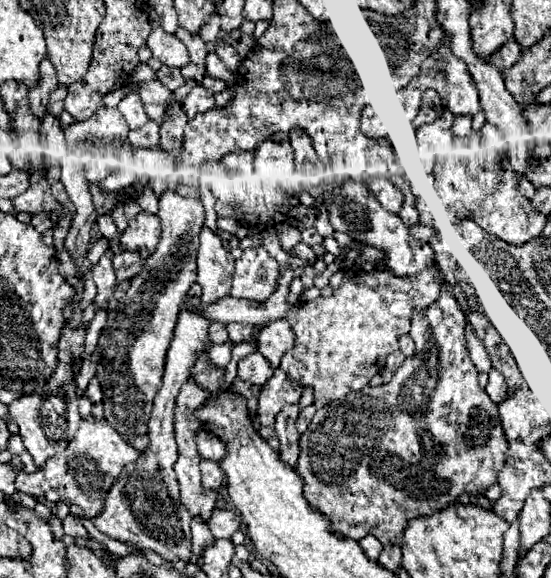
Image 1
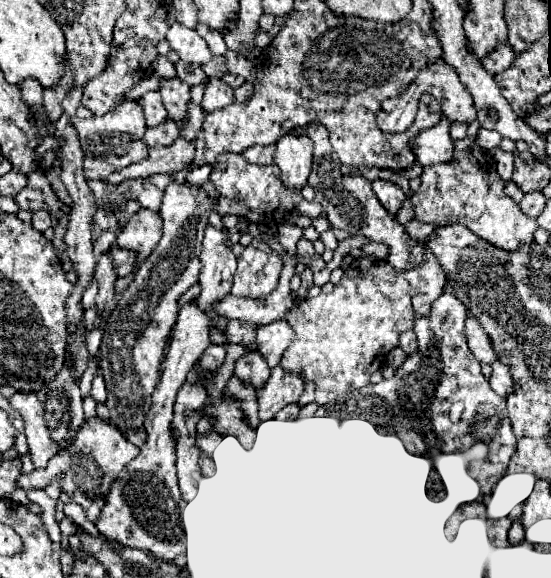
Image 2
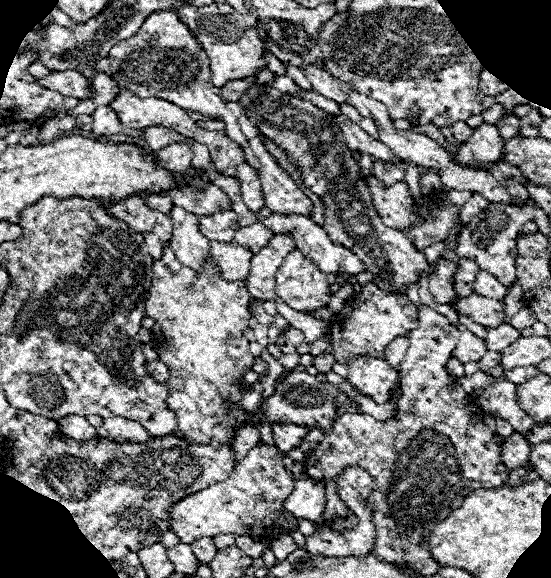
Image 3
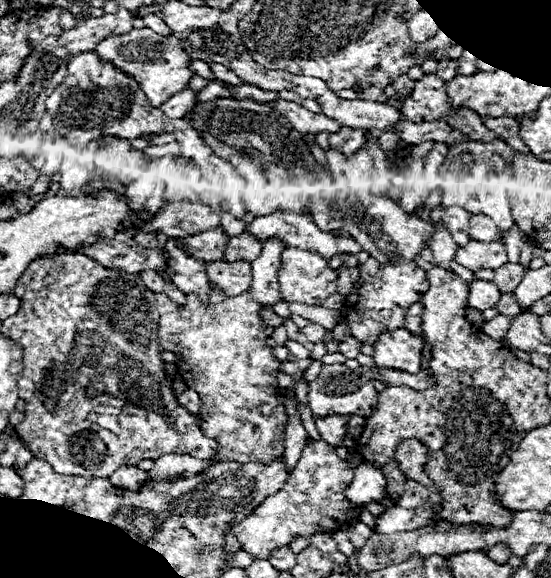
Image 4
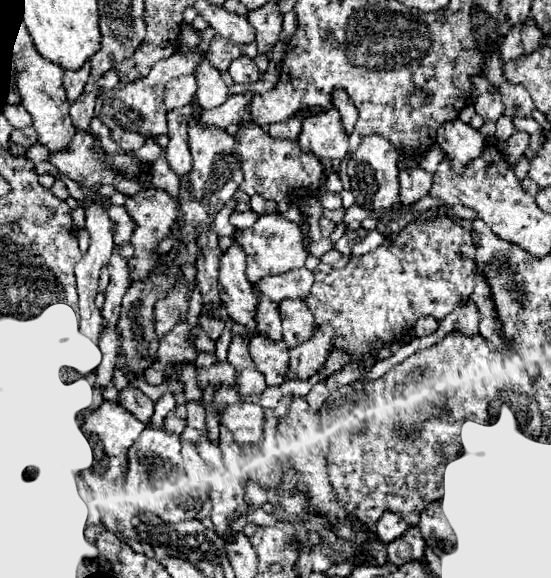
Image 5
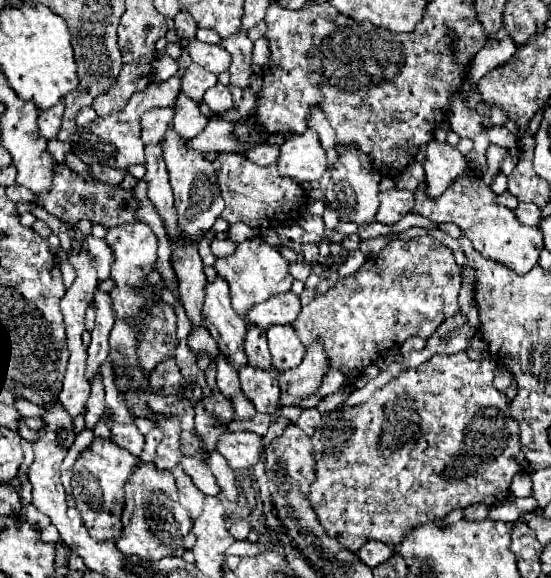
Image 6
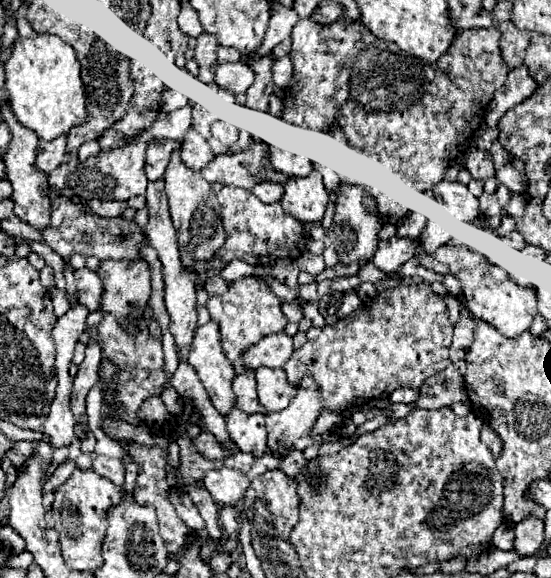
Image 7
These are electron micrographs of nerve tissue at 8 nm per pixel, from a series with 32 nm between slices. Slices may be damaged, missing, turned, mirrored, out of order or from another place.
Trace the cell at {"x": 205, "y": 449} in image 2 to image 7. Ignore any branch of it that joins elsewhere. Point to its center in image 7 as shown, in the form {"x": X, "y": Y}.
{"x": 227, "y": 486}

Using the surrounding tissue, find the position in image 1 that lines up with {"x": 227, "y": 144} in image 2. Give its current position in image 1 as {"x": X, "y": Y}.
{"x": 208, "y": 151}

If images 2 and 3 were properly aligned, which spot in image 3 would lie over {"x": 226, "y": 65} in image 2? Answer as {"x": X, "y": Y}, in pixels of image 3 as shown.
{"x": 490, "y": 371}

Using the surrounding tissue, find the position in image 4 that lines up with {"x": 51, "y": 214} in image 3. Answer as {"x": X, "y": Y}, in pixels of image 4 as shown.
{"x": 46, "y": 278}

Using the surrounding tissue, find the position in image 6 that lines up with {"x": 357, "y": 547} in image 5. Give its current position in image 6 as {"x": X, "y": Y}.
{"x": 341, "y": 574}

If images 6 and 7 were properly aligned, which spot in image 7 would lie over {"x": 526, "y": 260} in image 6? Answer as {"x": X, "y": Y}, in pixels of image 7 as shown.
{"x": 518, "y": 322}

